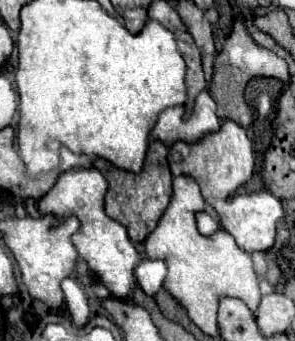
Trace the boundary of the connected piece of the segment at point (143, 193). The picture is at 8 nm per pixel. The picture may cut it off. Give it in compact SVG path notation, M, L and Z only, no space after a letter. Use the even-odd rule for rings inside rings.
M153 140L151 142L151 166L145 168L139 174L133 172L125 172L117 166L113 166L111 162L97 158L93 164L99 172L105 172L105 178L109 180L109 190L107 190L107 198L105 198L105 212L125 224L125 228L129 230L129 238L137 244L141 244L147 234L157 226L161 214L165 212L169 200L171 200L171 170L167 164L167 148L163 142Z

